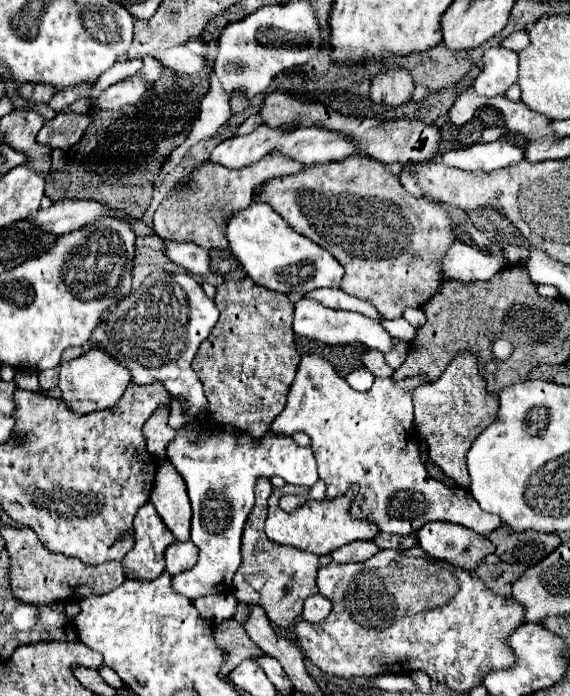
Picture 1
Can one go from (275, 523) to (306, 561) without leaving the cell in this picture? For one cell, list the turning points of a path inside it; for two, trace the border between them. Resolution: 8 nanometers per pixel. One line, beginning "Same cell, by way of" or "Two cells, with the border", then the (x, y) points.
Two cells, with the border (273, 489), (272, 495), (268, 500), (268, 515), (264, 526), (264, 530), (266, 531), (268, 538), (276, 542), (276, 544), (288, 545), (321, 556)

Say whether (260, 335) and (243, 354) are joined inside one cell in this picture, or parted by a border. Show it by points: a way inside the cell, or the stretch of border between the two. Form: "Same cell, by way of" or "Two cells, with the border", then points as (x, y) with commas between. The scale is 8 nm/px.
Same cell, by way of (247, 342)

